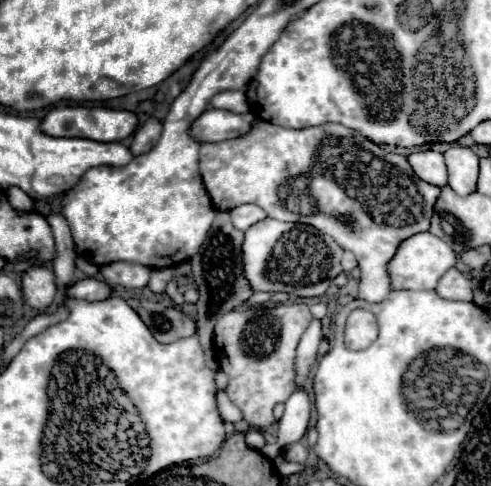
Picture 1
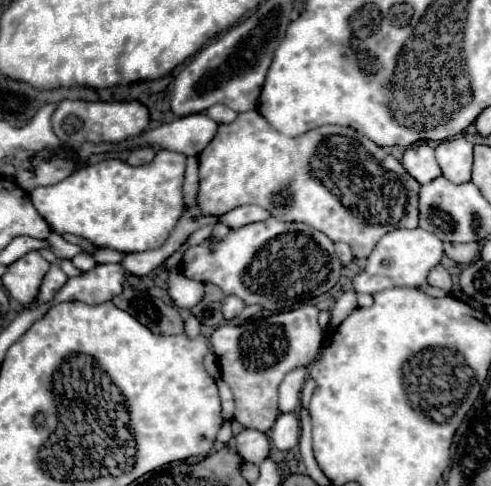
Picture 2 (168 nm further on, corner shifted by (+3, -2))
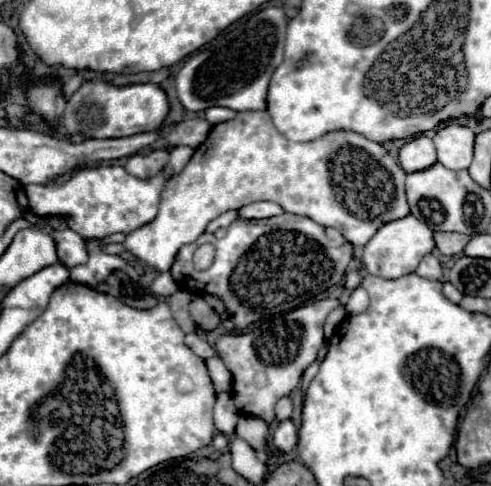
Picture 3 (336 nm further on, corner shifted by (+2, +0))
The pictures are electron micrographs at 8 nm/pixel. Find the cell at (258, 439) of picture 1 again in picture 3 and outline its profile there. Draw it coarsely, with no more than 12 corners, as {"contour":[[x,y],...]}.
{"contour":[[242,415],[236,435],[262,449],[268,425],[254,415]]}

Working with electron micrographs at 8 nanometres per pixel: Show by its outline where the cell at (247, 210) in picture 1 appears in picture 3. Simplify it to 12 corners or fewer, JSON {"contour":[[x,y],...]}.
{"contour":[[272,201],[244,205],[240,217],[268,219],[284,209]]}

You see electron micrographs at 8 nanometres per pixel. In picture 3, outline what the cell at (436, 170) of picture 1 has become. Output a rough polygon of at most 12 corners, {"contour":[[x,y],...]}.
{"contour":[[426,135],[410,139],[398,151],[406,173],[436,163],[434,141]]}

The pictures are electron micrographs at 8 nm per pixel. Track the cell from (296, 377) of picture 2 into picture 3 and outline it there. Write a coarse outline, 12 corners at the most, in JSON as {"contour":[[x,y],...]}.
{"contour":[[282,397],[276,403],[276,421],[290,419],[292,401]]}

